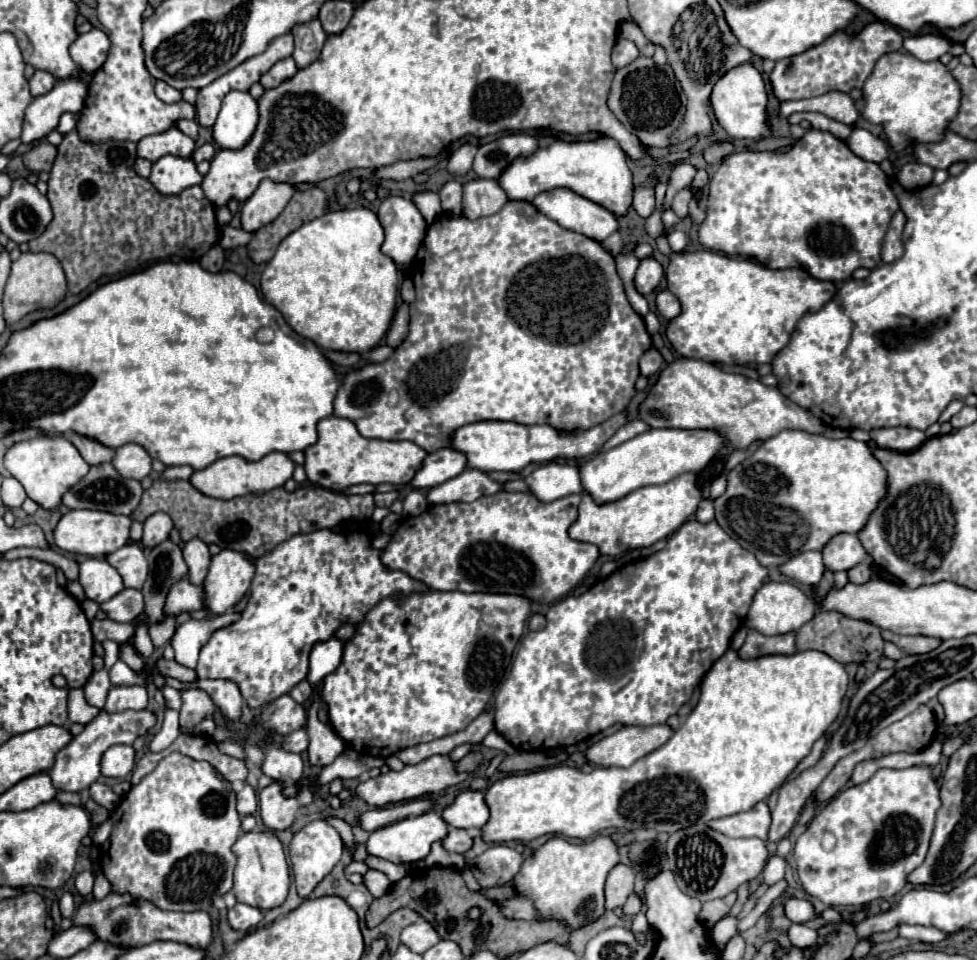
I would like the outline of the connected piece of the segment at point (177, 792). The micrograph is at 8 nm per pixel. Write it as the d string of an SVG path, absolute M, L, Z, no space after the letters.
M170 753L124 795L116 809L116 823L108 839L110 849L104 861L100 861L100 869L112 885L112 893L128 893L134 899L146 899L168 911L208 911L214 897L222 897L234 887L234 867L238 859L232 853L232 845L242 833L240 829L232 785L208 761Z

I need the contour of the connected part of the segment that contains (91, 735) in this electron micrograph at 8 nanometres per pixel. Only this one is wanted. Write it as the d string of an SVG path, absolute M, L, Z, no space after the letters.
M100 711L96 719L92 719L90 723L86 723L84 731L76 737L72 737L72 741L60 749L60 753L56 755L56 763L54 767L48 771L52 777L52 783L56 785L56 789L66 789L66 791L80 791L90 787L98 777L100 777L100 761L102 755L108 747L118 745L118 743L126 743L132 745L136 737L146 735L150 727L154 727L156 717L152 711L122 711L122 713L108 713L108 711Z

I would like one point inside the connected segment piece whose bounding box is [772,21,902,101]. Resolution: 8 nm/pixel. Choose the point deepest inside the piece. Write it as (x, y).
(843, 62)

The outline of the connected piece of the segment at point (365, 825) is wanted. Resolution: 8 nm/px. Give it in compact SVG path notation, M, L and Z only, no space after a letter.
M408 801L392 807L374 807L358 815L358 827L366 831L376 831L380 827L386 827L390 823L396 823L400 819L406 819L410 815L420 815L430 811L430 801Z

